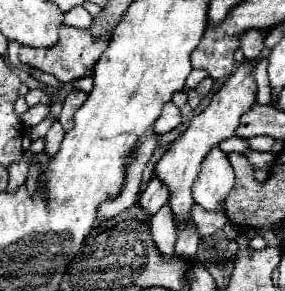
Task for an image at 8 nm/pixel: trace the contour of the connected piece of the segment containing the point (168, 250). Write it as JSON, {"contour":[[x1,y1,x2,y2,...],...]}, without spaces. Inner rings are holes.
{"contour":[[170,204,160,208,158,214,152,216,150,232,152,232,152,240,154,240,154,246,158,248,158,252,164,258,170,258,174,252,174,242,176,242,176,234,178,234,174,218,172,218]]}

